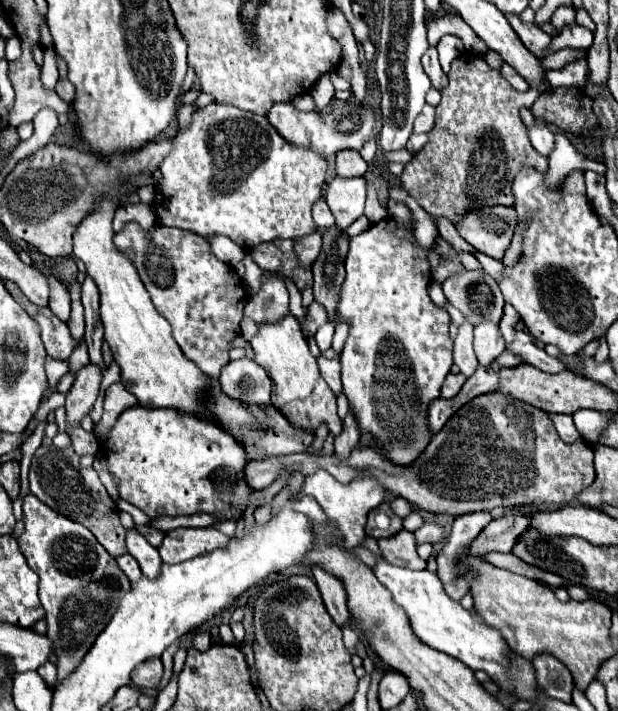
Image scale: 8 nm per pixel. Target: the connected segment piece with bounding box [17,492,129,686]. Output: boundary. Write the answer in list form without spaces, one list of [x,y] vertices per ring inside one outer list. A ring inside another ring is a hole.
[[[31,492],[23,498],[23,522],[25,530],[17,542],[29,568],[41,578],[39,600],[45,608],[47,638],[53,642],[53,654],[57,658],[59,686],[73,674],[97,634],[109,624],[121,596],[129,590],[129,578],[125,578],[115,558],[85,526],[51,510]]]

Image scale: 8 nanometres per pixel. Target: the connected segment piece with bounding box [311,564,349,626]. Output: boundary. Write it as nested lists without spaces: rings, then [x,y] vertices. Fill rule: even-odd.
[[[317,564],[311,568],[311,572],[327,606],[327,612],[339,626],[345,626],[349,620],[349,608],[347,608],[347,592],[343,588],[343,582]]]

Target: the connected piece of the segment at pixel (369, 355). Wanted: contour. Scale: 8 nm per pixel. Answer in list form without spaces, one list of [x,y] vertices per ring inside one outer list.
[[[385,218],[373,226],[369,226],[369,230],[365,230],[359,236],[349,238],[349,254],[345,260],[345,270],[347,270],[347,278],[343,282],[341,288],[341,298],[337,304],[337,318],[339,322],[349,324],[349,336],[345,340],[343,352],[341,352],[341,380],[343,380],[343,394],[349,400],[349,406],[355,410],[355,418],[359,422],[359,430],[363,432],[371,432],[373,436],[377,436],[377,442],[383,446],[383,454],[389,456],[391,462],[397,462],[401,466],[411,464],[429,444],[429,430],[427,430],[427,406],[431,400],[435,400],[439,396],[439,390],[443,386],[445,376],[449,374],[451,366],[453,366],[453,340],[449,336],[449,316],[443,308],[435,306],[427,294],[427,286],[431,282],[431,272],[429,272],[429,264],[427,264],[427,250],[419,248],[413,240],[413,228],[401,226],[397,224],[393,218]]]

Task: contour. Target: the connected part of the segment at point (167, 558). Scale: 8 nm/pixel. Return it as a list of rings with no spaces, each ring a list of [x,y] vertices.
[[[213,526],[209,528],[175,528],[169,530],[163,538],[163,544],[159,548],[161,560],[165,564],[177,564],[201,554],[207,554],[215,548],[227,546],[229,538],[215,530]]]

